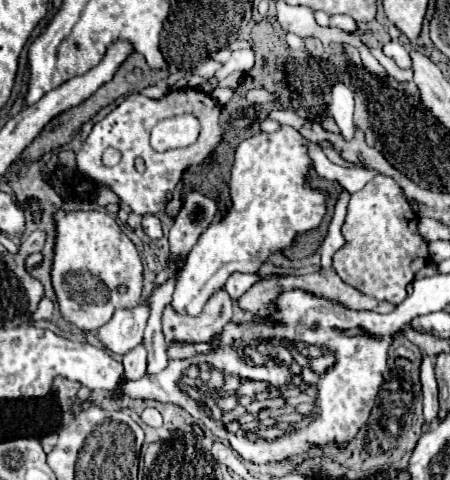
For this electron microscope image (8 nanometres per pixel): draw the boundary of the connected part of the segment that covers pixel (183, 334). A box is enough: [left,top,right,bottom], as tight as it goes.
[164,288,232,346]

